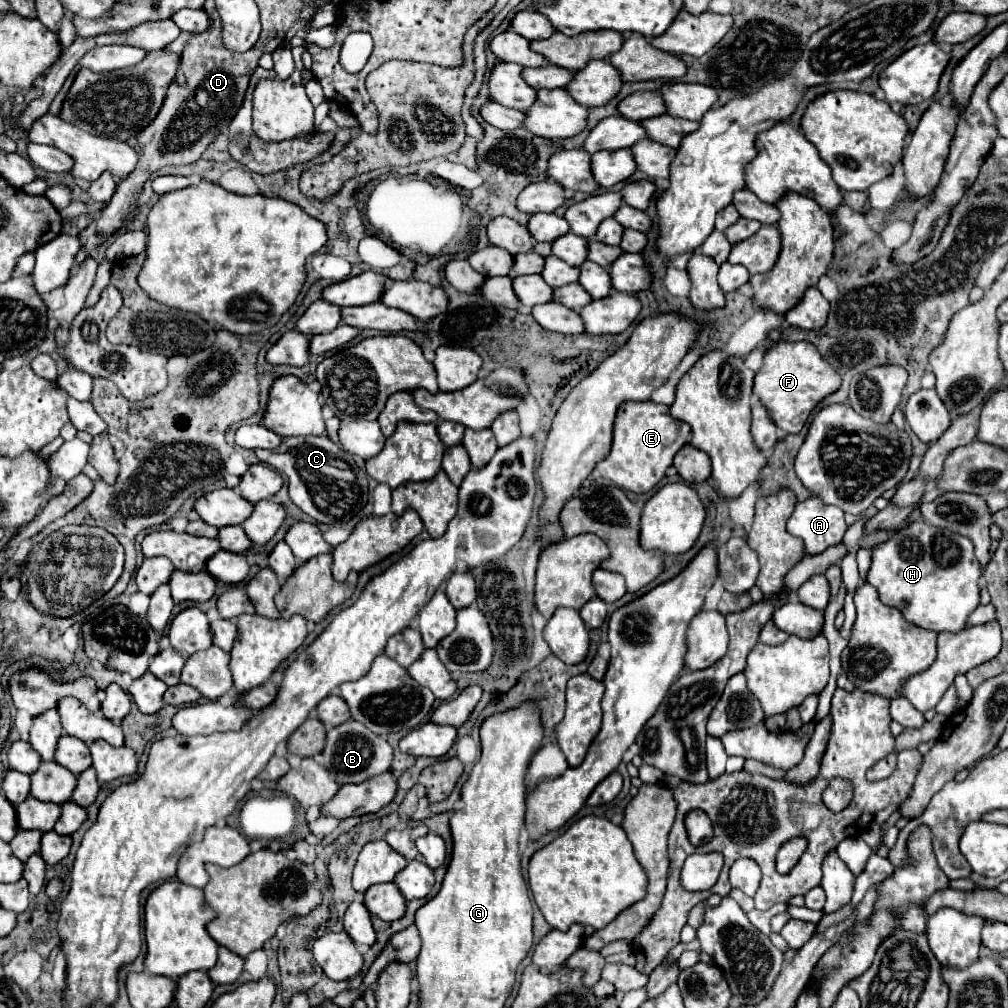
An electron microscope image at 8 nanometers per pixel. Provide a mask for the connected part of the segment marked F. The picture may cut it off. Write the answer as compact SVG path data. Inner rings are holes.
M779 341L767 351L763 367L755 375L753 393L765 403L769 415L773 417L779 429L787 433L799 433L807 423L811 411L839 387L841 387L841 375L831 367L831 363L827 363L819 355L819 351L811 343Z

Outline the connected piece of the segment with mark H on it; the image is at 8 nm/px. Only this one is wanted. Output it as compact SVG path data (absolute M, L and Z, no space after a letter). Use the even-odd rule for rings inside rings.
M915 521L873 549L867 581L879 591L881 601L899 609L911 625L937 633L959 633L979 605L979 575L981 565L973 555L971 539L925 521Z

